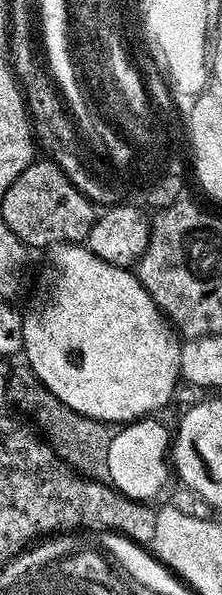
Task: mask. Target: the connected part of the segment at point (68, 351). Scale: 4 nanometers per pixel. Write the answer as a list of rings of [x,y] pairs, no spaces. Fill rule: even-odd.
[[[84,243],[55,244],[44,253],[44,256],[45,265],[37,272],[37,289],[33,292],[33,301],[30,302],[29,309],[24,309],[23,312],[24,363],[37,375],[38,382],[48,392],[55,394],[55,398],[59,398],[67,406],[71,406],[71,410],[84,416],[106,422],[114,422],[113,420],[132,422],[155,413],[153,411],[156,408],[163,407],[172,398],[173,391],[176,390],[177,384],[179,385],[181,380],[182,341],[173,325],[162,316],[161,309],[153,301],[151,294],[147,294],[147,290],[130,269],[111,266],[107,262],[103,262],[103,258],[99,258]]]

